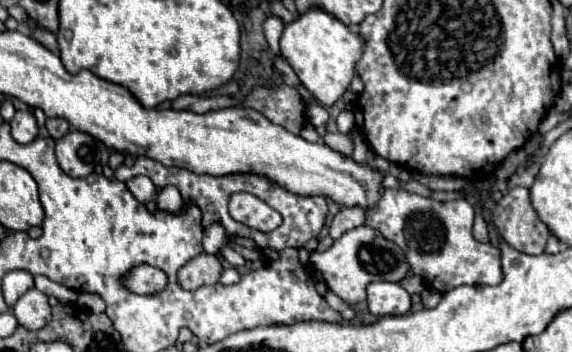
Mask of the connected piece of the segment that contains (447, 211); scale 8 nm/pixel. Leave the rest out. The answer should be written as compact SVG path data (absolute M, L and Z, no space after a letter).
M385 189L381 201L377 203L375 209L365 211L365 225L375 227L377 231L383 233L383 237L391 239L399 247L403 247L407 261L411 263L411 271L417 275L423 275L427 283L437 289L439 293L447 293L459 285L495 285L503 279L501 271L501 253L497 247L491 243L479 243L471 235L473 227L473 205L465 199L457 201L435 201L429 197L421 197L415 193L407 191L395 191L395 189Z

